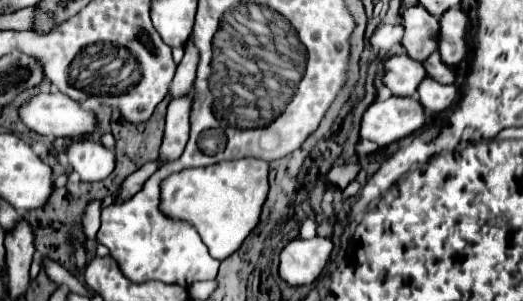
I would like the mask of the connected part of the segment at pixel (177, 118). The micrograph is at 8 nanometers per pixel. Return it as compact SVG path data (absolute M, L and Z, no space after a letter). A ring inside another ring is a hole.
M191 95L173 99L167 107L165 135L159 149L159 161L163 165L179 159L179 155L183 153L183 147L189 139L189 109L191 109Z

